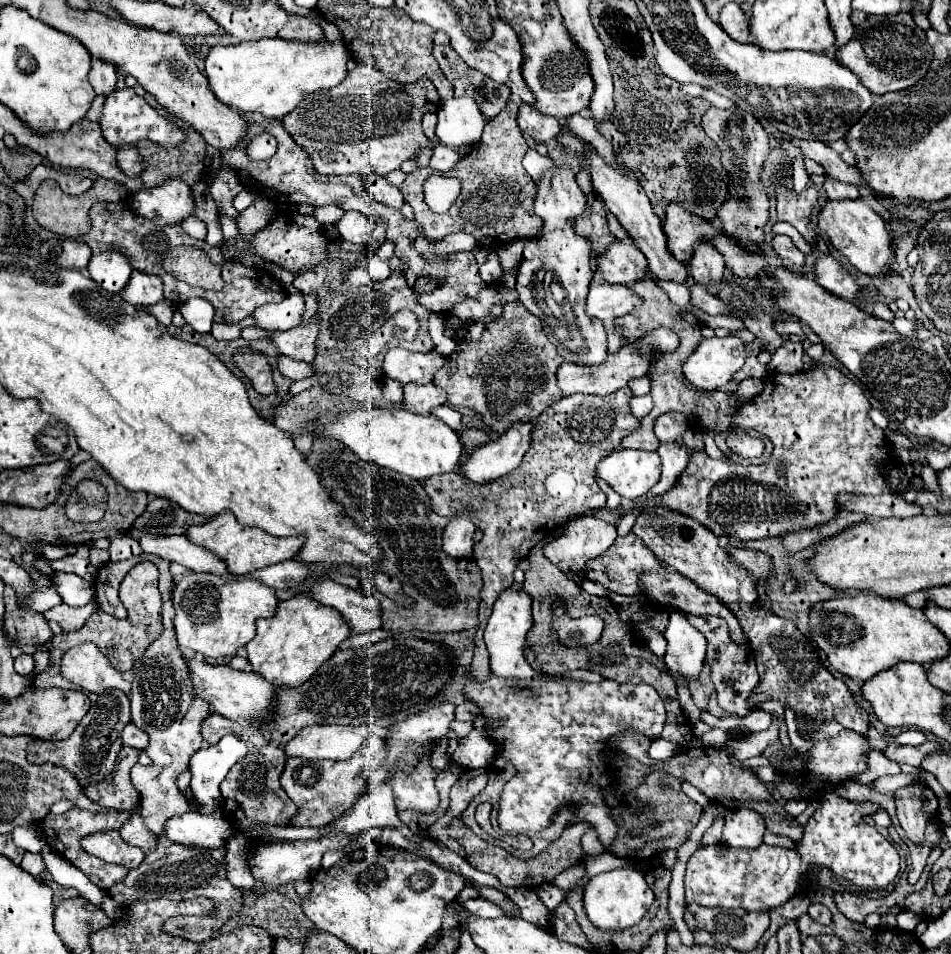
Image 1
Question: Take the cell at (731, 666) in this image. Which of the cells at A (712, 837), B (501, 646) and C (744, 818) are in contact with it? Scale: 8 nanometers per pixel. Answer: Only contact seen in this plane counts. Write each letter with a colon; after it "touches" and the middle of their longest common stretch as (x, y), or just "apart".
A: apart
B: apart
C: apart

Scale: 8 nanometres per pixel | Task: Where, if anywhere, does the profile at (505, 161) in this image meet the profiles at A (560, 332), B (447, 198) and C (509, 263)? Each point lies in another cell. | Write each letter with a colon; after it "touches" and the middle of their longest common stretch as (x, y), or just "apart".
A: touches (536, 212)
B: touches (454, 200)
C: touches (512, 240)

